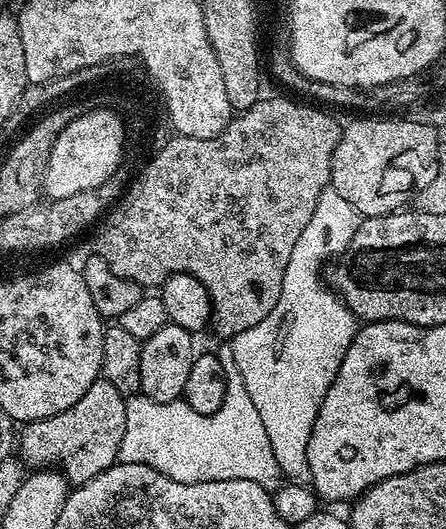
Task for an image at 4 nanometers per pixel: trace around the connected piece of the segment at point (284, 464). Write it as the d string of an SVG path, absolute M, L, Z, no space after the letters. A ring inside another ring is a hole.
M332 186L319 194L319 202L315 202L315 214L311 214L311 222L307 222L303 234L299 234L299 242L295 242L295 250L291 250L287 271L283 273L283 290L279 290L279 302L275 302L275 310L271 310L271 314L267 314L267 318L263 318L259 326L237 332L231 340L236 365L239 366L252 402L255 402L255 407L259 410L260 421L267 430L268 441L271 442L281 475L286 481L295 484L310 483L307 442L311 442L311 426L315 426L315 414L319 414L319 406L323 406L323 398L327 390L331 390L331 382L335 382L335 374L343 362L343 354L347 354L347 346L351 346L359 327L353 311L326 283L323 272L321 276L321 264L328 265L345 251L362 219L355 206L346 202Z

